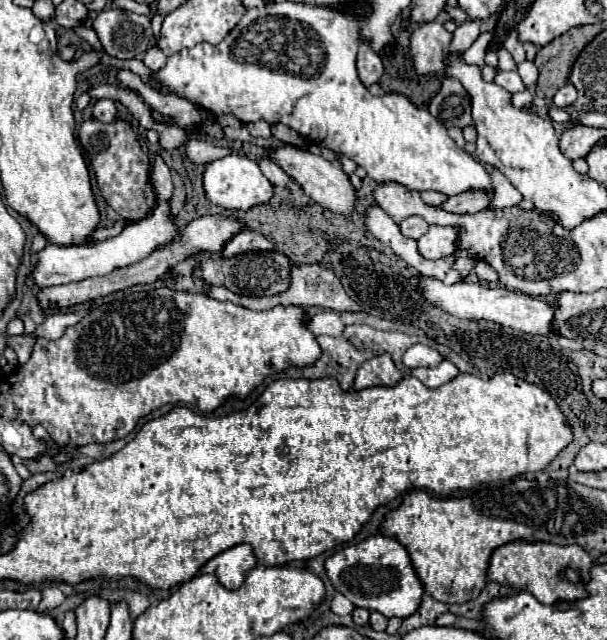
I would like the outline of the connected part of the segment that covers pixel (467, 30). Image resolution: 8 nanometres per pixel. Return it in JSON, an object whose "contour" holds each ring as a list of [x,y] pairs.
{"contour":[[[468,20],[464,24],[460,24],[456,30],[454,30],[454,38],[452,38],[452,44],[448,48],[448,52],[464,52],[480,34],[480,28],[478,28],[478,22],[474,20]]]}

